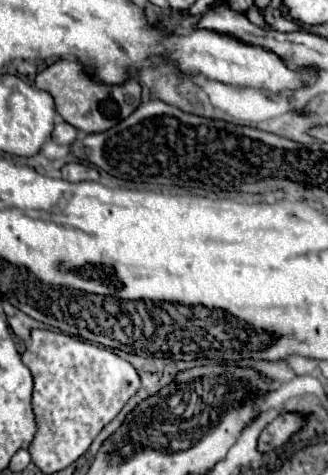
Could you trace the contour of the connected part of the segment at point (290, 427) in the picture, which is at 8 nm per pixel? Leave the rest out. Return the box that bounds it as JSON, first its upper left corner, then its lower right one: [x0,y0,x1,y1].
[258,413,306,453]

